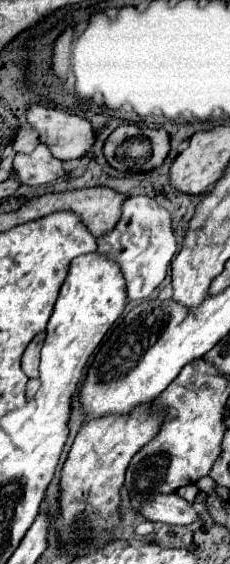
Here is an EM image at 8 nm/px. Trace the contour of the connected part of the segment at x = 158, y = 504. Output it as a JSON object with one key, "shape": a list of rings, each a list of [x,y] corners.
{"shape":[[[167,494],[167,496],[155,496],[155,500],[137,506],[141,516],[151,522],[159,524],[193,524],[199,514],[193,504],[187,500],[179,498],[177,494]]]}

